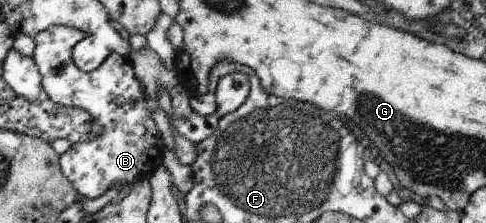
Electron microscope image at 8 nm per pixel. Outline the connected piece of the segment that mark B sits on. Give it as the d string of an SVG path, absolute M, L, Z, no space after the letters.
M49 26L47 30L41 30L34 37L35 49L32 58L41 74L44 95L65 107L79 107L87 111L95 119L95 123L101 125L103 129L99 137L93 137L85 143L74 143L60 155L60 170L75 185L80 198L93 199L107 193L107 190L117 183L121 187L131 186L139 179L149 177L162 163L165 163L166 146L165 135L160 134L156 123L151 119L151 113L145 105L145 95L143 95L141 84L137 81L127 57L111 53L95 71L90 72L81 71L75 66L71 51L84 37L86 37L86 32L71 26Z

